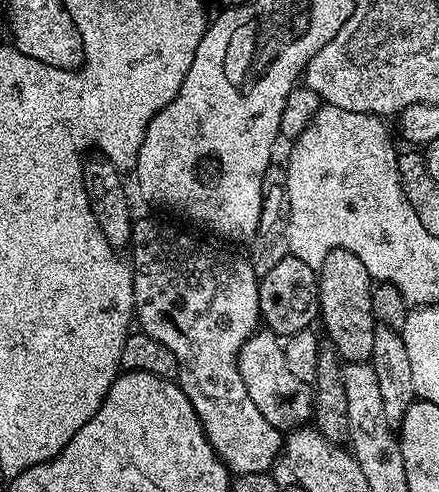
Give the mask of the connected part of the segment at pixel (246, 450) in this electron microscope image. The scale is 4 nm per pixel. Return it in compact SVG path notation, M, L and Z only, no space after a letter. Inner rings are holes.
M142 218L133 223L132 226L132 251L134 250L134 262L132 261L132 269L134 271L134 312L136 322L141 333L152 336L152 340L160 340L160 344L164 344L164 348L172 348L172 356L176 356L176 364L178 365L178 377L176 379L178 387L184 392L184 396L188 396L188 400L192 404L192 408L196 412L196 416L200 420L200 424L204 428L207 440L212 444L212 448L218 454L218 459L225 464L226 469L239 474L265 474L271 469L270 465L274 461L279 461L280 455L284 450L284 434L281 429L272 424L268 424L268 420L264 420L264 416L260 412L260 408L256 408L256 404L252 404L252 400L248 396L248 388L244 388L244 380L240 376L240 368L238 367L238 353L242 350L242 346L250 339L251 334L260 326L260 300L258 299L258 283L260 279L254 274L250 259L241 253L229 254L226 250L217 250L214 246L209 246L206 242L201 242L198 238L193 238L190 234L178 234L178 230L174 226L169 226L166 222L157 222L154 218Z

